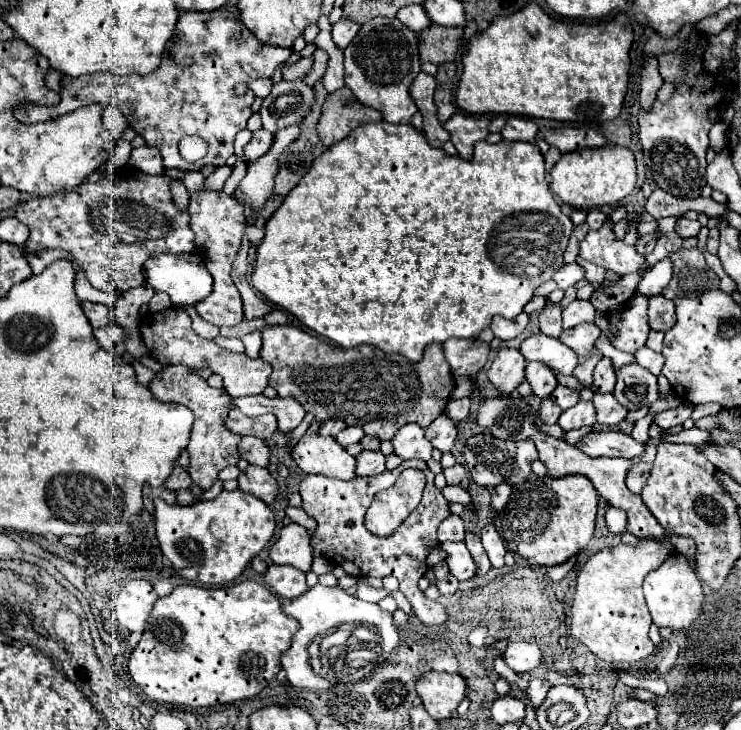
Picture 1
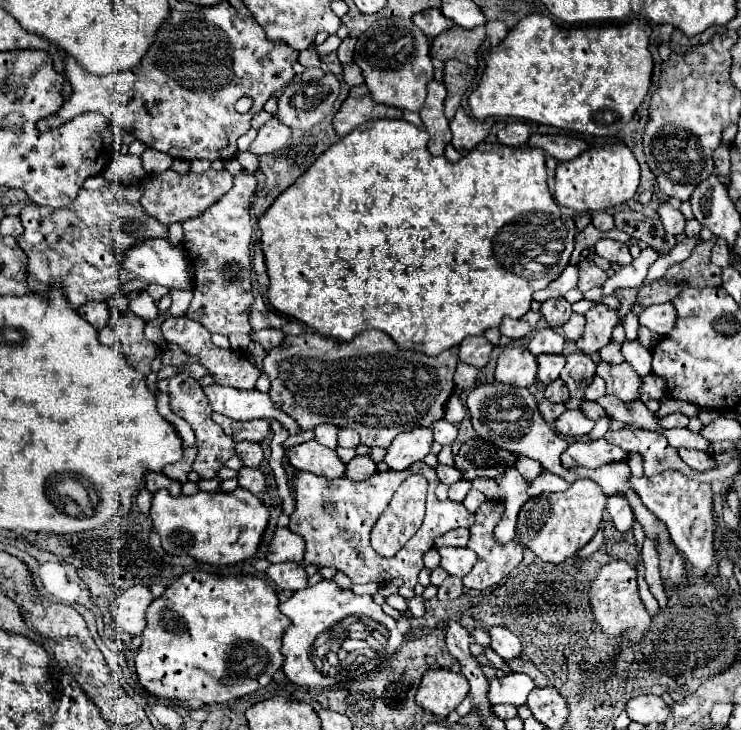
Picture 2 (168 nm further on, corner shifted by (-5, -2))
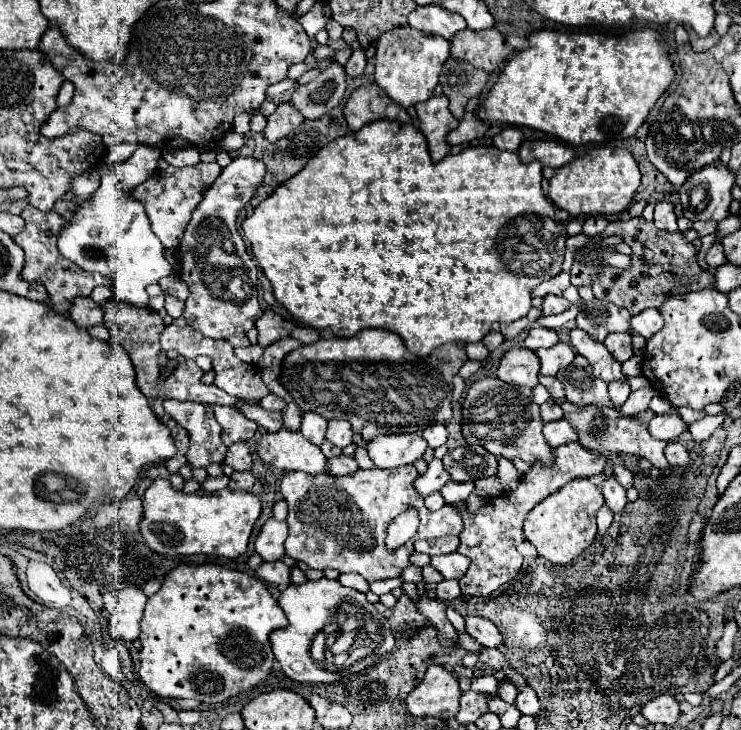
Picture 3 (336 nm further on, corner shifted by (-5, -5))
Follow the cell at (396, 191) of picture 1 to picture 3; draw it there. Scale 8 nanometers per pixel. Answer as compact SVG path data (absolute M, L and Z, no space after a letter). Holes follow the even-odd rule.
M376 120L362 126L358 132L346 134L336 142L326 144L314 158L272 194L260 202L252 216L242 222L244 236L252 246L252 254L260 262L266 278L274 288L276 300L302 324L316 330L332 330L338 338L352 338L364 328L392 330L404 340L404 346L416 356L428 356L446 342L480 342L494 322L514 322L528 314L532 290L552 276L562 272L566 252L566 222L560 222L554 214L552 202L542 190L542 166L540 162L524 164L516 152L498 150L496 146L468 146L460 154L448 154L440 162L432 162L424 134L412 124Z

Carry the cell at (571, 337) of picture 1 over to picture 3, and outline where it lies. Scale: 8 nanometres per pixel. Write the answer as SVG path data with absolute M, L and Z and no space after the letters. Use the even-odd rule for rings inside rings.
M608 304L608 308L604 310L592 310L592 308L584 308L578 318L576 324L590 334L592 340L596 342L604 342L604 338L612 332L628 332L630 328L630 314L624 308L616 308L612 304Z

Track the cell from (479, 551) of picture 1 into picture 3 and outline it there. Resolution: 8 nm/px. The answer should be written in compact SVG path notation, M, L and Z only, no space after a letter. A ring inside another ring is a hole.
M578 442L564 444L564 446L556 448L554 466L546 468L546 466L540 466L540 464L532 464L530 472L522 478L522 482L518 484L518 488L514 492L498 496L498 498L494 498L494 502L488 500L476 514L466 514L464 502L456 504L462 512L462 518L464 518L464 532L460 534L458 552L466 554L472 560L470 570L464 574L464 578L460 578L462 594L464 596L488 596L498 586L510 582L520 572L520 566L524 564L524 560L522 563L522 556L523 558L539 556L535 546L528 542L524 535L522 536L522 524L524 524L526 514L538 502L542 502L546 496L560 490L570 480L586 478L586 476L602 472L606 468L608 460L610 460L608 456L592 452L584 446L580 446Z

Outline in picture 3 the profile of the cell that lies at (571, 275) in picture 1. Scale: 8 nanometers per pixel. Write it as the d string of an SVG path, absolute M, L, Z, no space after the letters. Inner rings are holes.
M560 272L558 276L538 284L534 290L532 290L532 296L534 298L544 298L548 294L556 294L556 296L562 296L564 290L570 286L570 274L568 272Z

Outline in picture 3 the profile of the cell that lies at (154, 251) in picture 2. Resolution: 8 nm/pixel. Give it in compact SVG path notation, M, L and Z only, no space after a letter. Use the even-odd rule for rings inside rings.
M138 146L138 150L124 162L120 164L104 164L102 166L102 184L100 190L94 194L94 198L86 200L80 208L80 212L76 214L74 222L70 222L62 234L58 236L58 248L60 252L72 260L74 264L78 264L80 268L88 270L88 272L100 272L100 274L110 274L112 284L114 284L114 292L120 300L136 306L138 298L146 298L148 304L148 294L146 294L146 286L150 284L158 284L160 278L170 274L170 264L162 258L162 244L156 238L156 234L150 228L148 216L144 212L144 206L136 200L130 198L130 190L134 186L138 186L140 182L144 182L154 170L156 170L156 160L158 160L160 152L152 150L148 146Z

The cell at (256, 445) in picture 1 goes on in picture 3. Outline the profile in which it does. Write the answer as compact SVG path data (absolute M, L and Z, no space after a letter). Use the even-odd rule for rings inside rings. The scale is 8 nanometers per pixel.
M236 442L230 446L230 450L226 452L226 460L228 466L232 466L234 470L250 470L252 468L252 450L246 442Z

